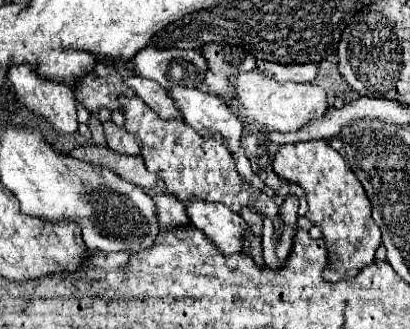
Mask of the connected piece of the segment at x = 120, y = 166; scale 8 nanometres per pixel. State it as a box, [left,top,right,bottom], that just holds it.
[69,145,161,191]

